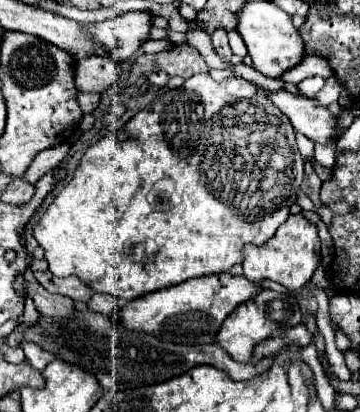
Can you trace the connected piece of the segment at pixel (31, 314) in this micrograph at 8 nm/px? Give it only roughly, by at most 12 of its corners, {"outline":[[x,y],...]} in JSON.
{"outline":[[31,298],[25,300],[23,324],[35,324],[39,312]]}

